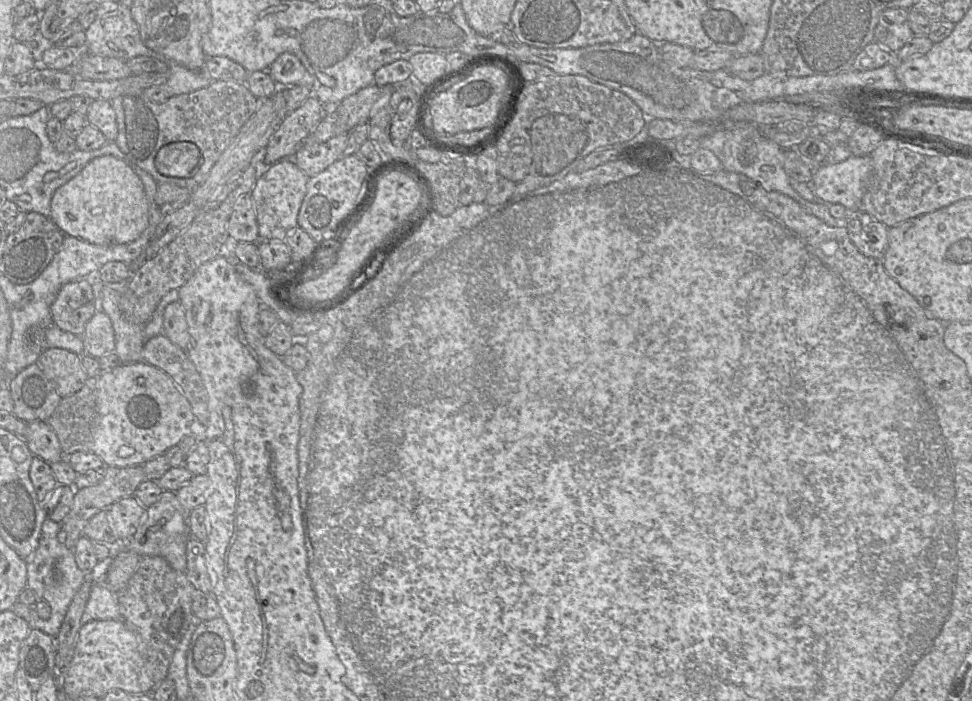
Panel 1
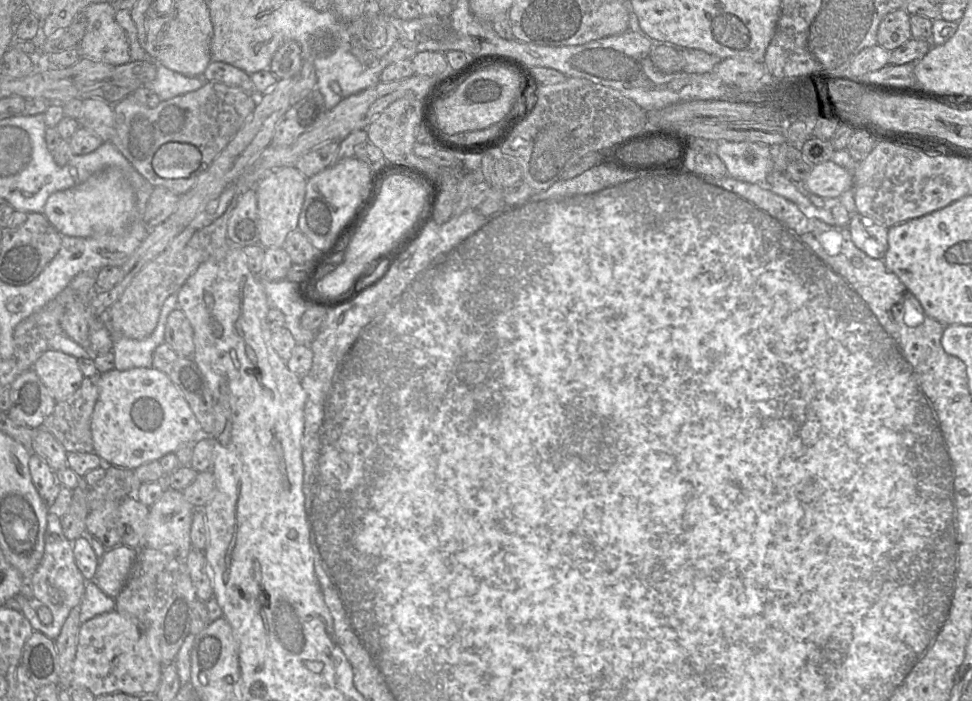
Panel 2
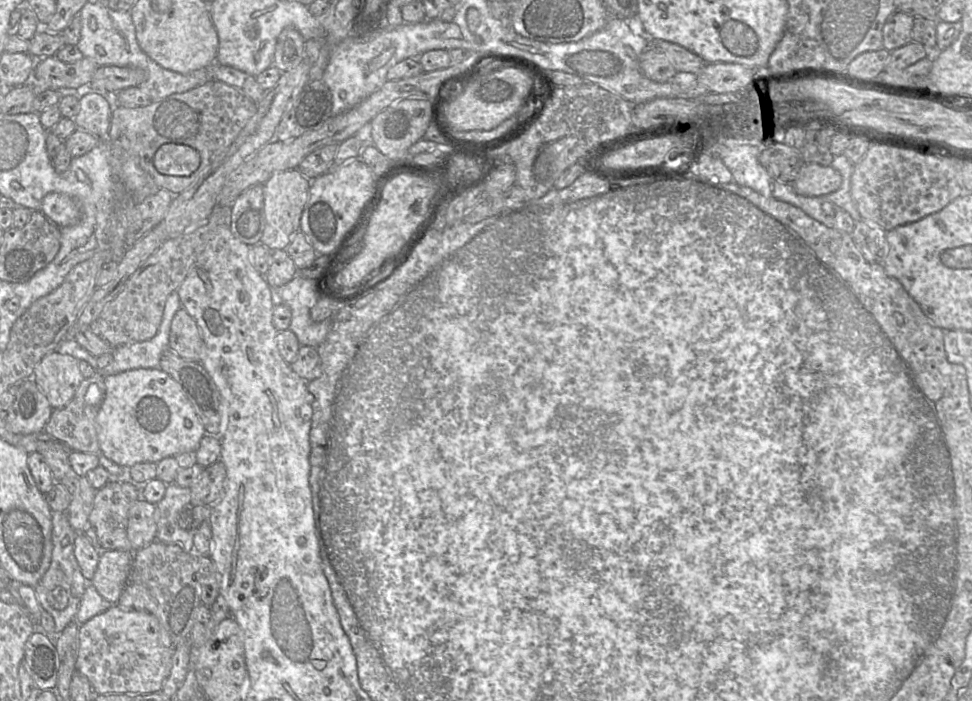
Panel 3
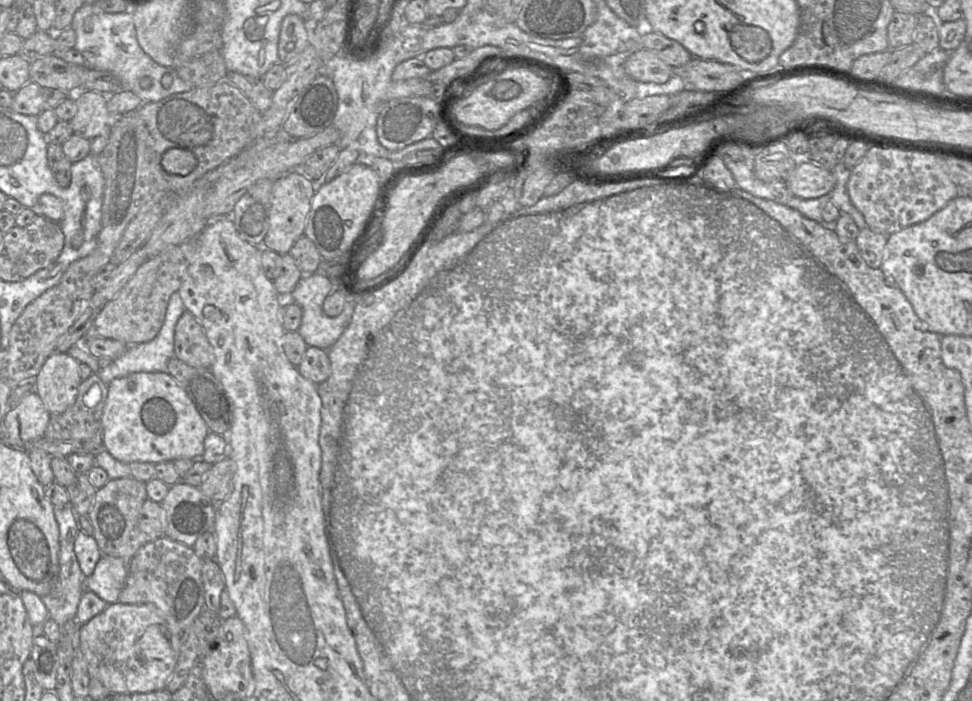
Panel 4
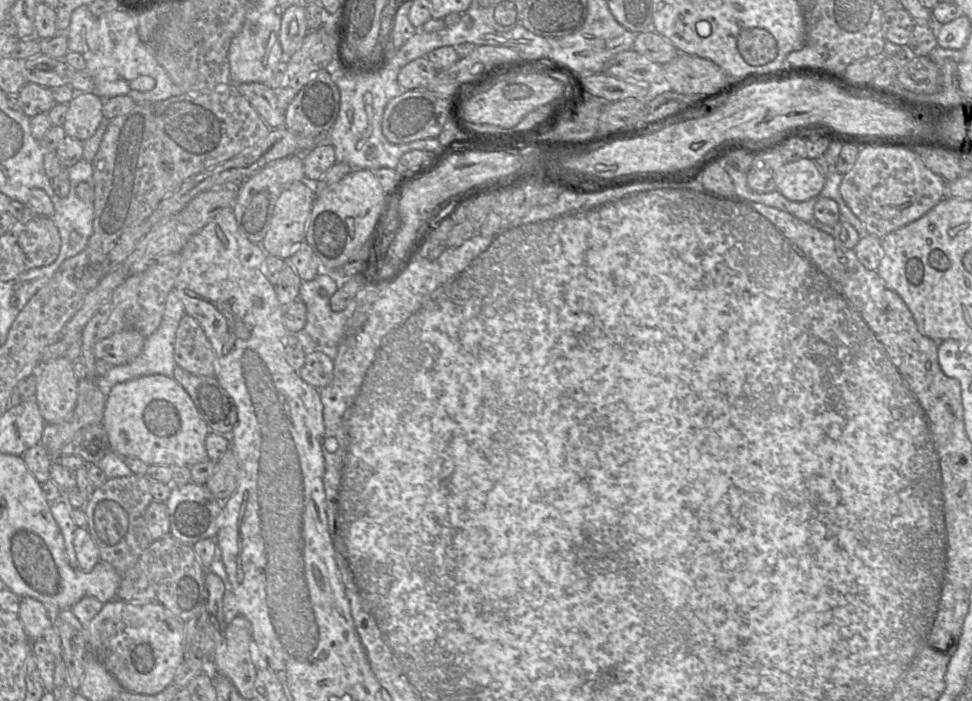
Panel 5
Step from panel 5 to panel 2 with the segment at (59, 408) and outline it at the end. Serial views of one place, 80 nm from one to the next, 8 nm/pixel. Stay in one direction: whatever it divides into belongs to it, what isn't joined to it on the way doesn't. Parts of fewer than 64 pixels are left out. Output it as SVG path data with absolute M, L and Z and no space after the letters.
M47 350L32 368L57 402L72 396L85 378L78 359L58 350Z

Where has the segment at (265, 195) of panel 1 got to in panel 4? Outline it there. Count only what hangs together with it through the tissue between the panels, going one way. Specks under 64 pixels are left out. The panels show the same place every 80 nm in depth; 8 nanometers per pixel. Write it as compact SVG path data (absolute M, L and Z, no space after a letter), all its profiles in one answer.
M300 170L291 171L275 180L270 195L269 228L263 239L267 249L279 255L289 253L293 244L304 235L312 198L318 185Z

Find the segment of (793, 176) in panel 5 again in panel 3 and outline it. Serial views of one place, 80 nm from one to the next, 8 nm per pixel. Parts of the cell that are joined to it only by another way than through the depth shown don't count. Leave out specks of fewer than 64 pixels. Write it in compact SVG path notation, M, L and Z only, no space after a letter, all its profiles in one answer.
M805 163L793 182L795 191L804 196L825 196L837 191L842 184L841 174L830 166Z

